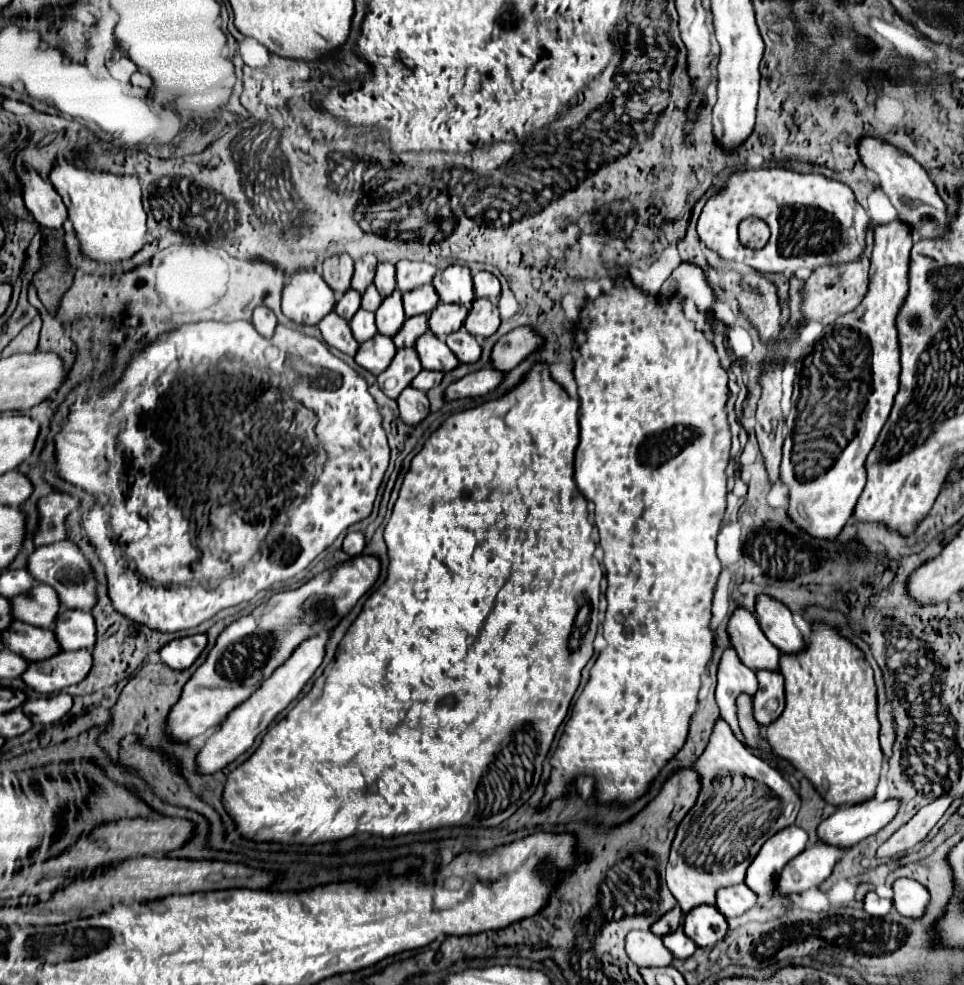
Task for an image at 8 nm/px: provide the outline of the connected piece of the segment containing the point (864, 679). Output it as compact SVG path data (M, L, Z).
M826 624L812 626L814 636L808 648L800 654L782 654L780 668L786 680L786 708L782 716L766 728L766 740L780 758L806 778L814 790L832 806L856 806L874 796L884 754L880 750L878 732L880 724L876 718L876 684L870 664L864 660L862 652L842 638L834 628Z

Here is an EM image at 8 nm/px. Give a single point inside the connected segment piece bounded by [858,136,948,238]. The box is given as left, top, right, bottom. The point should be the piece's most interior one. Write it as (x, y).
(905, 182)

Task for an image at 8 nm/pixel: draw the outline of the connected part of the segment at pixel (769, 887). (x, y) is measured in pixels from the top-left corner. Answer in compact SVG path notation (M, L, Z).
M794 824L776 832L772 838L764 842L760 852L748 866L746 884L758 896L770 896L774 892L780 870L788 864L790 858L794 858L806 848L806 842L808 834Z

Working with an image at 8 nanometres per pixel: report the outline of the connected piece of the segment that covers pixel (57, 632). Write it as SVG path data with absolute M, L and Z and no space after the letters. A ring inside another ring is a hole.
M64 610L54 620L54 636L60 650L80 650L92 648L96 642L96 626L92 614L84 610Z

